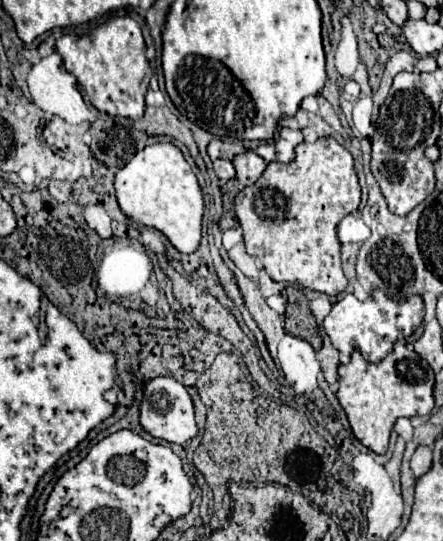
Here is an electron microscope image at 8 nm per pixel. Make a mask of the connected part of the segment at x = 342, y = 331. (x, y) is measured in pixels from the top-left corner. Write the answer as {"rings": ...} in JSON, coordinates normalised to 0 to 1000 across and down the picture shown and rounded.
{"rings":[[[847,536],[828,555],[810,555],[797,543],[783,543],[779,551],[761,555],[747,566],[747,577],[729,588],[729,606],[747,636],[765,651],[788,658],[797,647],[810,647],[828,669],[860,669],[883,651],[887,632],[932,617],[932,610],[950,603],[950,591],[955,558],[946,547],[892,558],[874,551],[865,540]]]}

